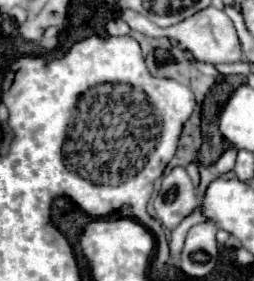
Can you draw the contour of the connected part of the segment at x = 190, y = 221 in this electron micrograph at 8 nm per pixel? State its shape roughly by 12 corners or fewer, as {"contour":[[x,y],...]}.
{"contour":[[196,209],[172,231],[170,257],[178,257],[184,247],[186,231],[206,221]]}

